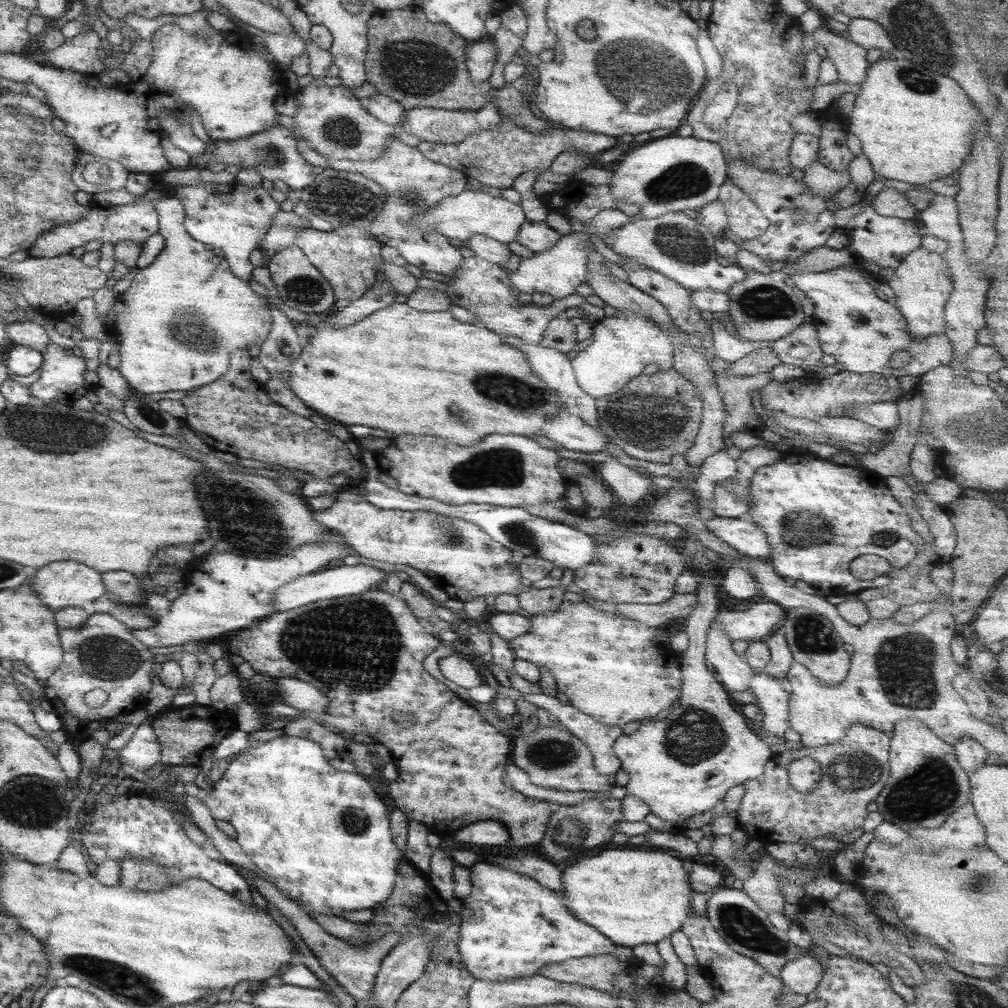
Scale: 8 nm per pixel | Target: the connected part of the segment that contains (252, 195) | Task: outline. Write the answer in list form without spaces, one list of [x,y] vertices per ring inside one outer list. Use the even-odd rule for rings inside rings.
[[[191,176],[180,177],[178,181],[168,184],[167,188],[169,198],[179,198],[183,206],[182,226],[185,233],[208,249],[221,249],[222,260],[231,274],[239,279],[251,279],[252,266],[248,254],[259,249],[259,239],[263,239],[273,215],[279,210],[269,191],[262,189],[261,185],[255,188],[243,188],[234,183],[225,186],[213,183],[194,185]]]

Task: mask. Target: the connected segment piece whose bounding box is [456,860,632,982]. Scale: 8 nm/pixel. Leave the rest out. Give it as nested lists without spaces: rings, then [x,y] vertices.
[[[483,860],[475,861],[468,870],[471,889],[466,898],[459,899],[456,949],[474,980],[497,982],[535,976],[546,965],[573,958],[613,955],[625,962],[632,957],[630,947],[615,945],[596,928],[575,918],[558,893],[535,879]]]

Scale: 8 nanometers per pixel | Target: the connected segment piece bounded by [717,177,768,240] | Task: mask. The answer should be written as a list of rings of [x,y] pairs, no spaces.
[[[728,178],[719,186],[717,200],[723,205],[727,215],[729,234],[737,239],[755,239],[767,229],[768,220],[764,218],[757,206],[742,194]]]

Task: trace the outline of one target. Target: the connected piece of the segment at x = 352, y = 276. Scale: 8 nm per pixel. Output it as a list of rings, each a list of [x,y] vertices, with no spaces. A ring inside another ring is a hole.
[[[337,227],[330,232],[319,232],[313,229],[301,230],[301,234],[295,236],[293,246],[299,248],[306,260],[328,283],[335,300],[340,298],[349,301],[357,300],[373,286],[376,273],[383,264],[379,252],[382,246],[377,238],[369,233],[367,227]]]

